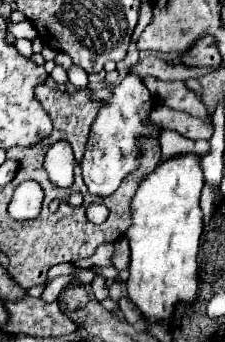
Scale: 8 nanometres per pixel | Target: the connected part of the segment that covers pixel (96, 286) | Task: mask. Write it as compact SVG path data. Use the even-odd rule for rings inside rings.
M95 276L95 280L91 282L91 290L93 290L93 294L95 294L95 298L101 302L101 300L105 300L107 298L107 286L105 286L105 278L101 278L101 276Z

